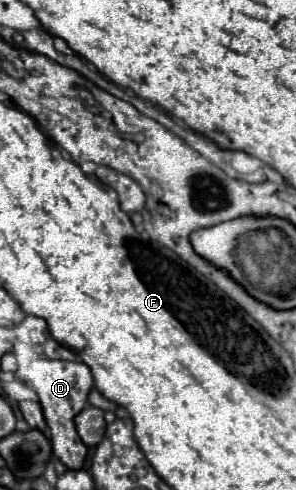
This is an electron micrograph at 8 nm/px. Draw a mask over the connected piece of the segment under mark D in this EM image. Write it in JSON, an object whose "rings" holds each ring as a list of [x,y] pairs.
{"rings":[[[34,358],[34,360],[20,360],[16,376],[40,396],[40,404],[44,408],[46,422],[50,426],[50,440],[54,446],[54,456],[60,458],[70,470],[82,470],[84,460],[86,460],[86,444],[80,440],[76,432],[74,416],[86,406],[86,398],[92,388],[90,368],[84,362]]]}

